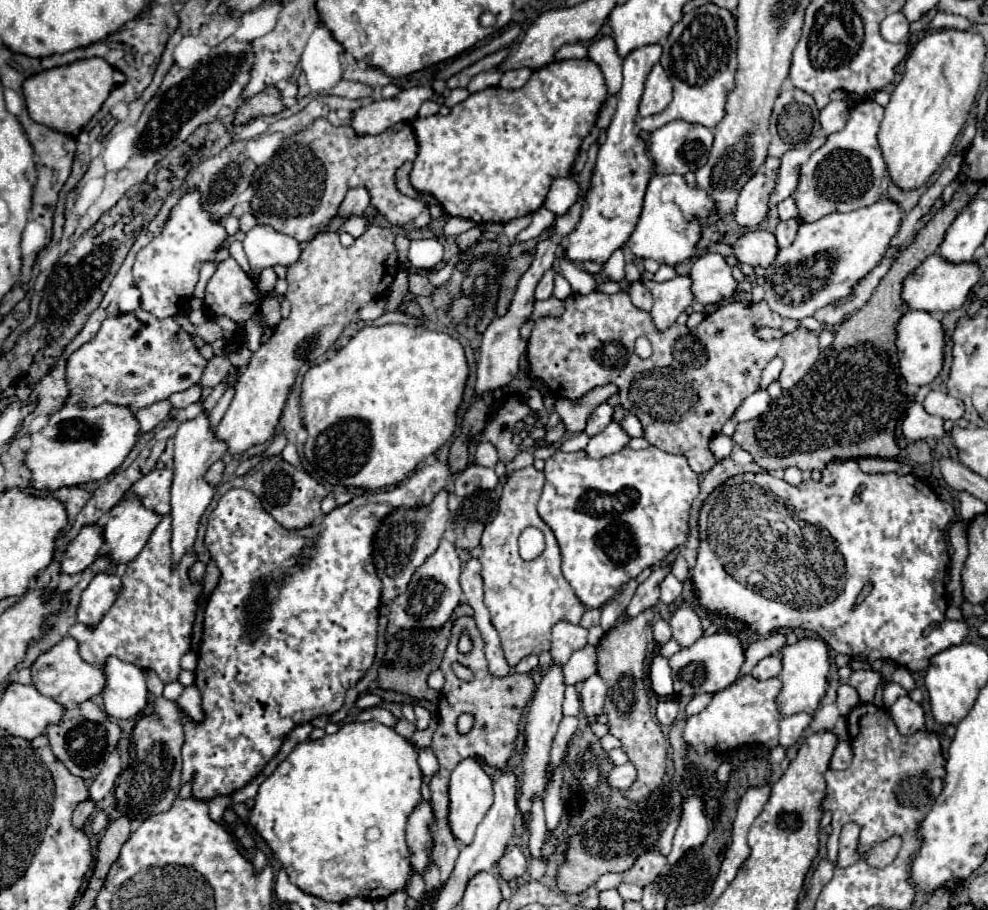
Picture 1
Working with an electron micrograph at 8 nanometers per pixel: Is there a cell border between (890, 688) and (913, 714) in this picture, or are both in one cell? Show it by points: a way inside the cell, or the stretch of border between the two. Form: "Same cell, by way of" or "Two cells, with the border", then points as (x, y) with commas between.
Two cells, with the border (888, 709), (889, 706), (892, 706), (897, 701), (897, 698), (900, 698), (904, 695), (908, 695)

